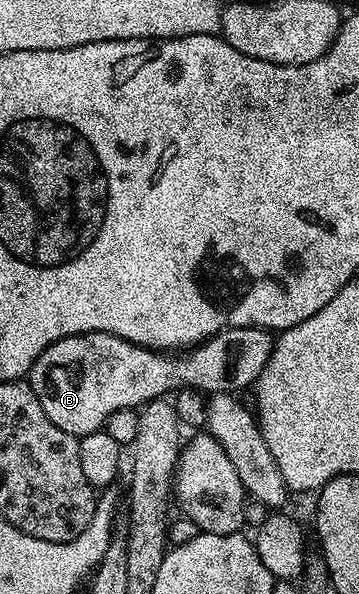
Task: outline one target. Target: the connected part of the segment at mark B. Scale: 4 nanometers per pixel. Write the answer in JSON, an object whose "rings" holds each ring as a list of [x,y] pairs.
{"rings":[[[227,327],[184,353],[166,353],[141,347],[111,333],[84,331],[81,335],[68,335],[52,343],[29,370],[27,382],[32,385],[35,397],[39,397],[43,413],[47,413],[47,417],[51,417],[59,429],[80,437],[102,430],[111,413],[140,408],[153,399],[168,396],[168,391],[181,393],[192,389],[197,393],[205,391],[209,395],[228,395],[242,393],[248,387],[250,390],[263,373],[273,352],[274,342],[274,332],[266,331],[263,327]]]}

